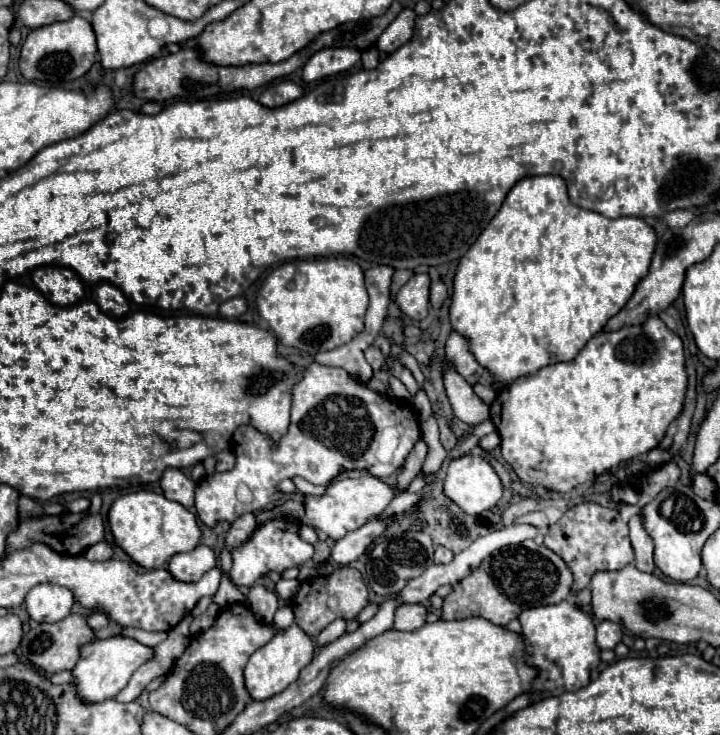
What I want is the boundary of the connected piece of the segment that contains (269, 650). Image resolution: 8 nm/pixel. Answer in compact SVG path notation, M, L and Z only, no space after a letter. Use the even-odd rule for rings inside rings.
M295 623L289 629L275 633L275 637L267 645L257 649L249 657L249 663L245 667L245 687L247 687L249 697L253 701L265 701L265 699L281 693L285 687L289 687L297 679L301 669L311 663L313 647L315 645L309 639L309 635L305 635L301 631L301 627L297 627Z

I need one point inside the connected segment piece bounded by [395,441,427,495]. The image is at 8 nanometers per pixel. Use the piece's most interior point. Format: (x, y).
(412, 468)

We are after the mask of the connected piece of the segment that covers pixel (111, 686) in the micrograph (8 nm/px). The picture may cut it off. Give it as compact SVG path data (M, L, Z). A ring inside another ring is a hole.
M129 637L95 639L91 643L81 645L79 661L71 671L77 697L83 703L101 703L105 699L113 699L129 683L135 669L139 669L147 659L151 659L151 655L151 647L145 647Z

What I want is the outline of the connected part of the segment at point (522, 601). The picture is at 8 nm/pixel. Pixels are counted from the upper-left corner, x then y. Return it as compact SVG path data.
M527 539L519 545L511 545L501 551L495 551L493 555L489 555L489 559L485 559L477 567L477 571L473 571L469 577L465 577L457 585L453 585L453 591L443 599L443 615L441 617L447 621L459 621L459 619L467 619L467 617L483 617L483 619L491 621L493 625L505 627L511 619L517 619L519 613L525 609L541 607L541 605L555 605L555 603L569 599L571 583L573 583L573 575L571 575L569 567L565 565L565 561L559 555L555 555L551 549L547 549L545 545L537 545L535 541Z

